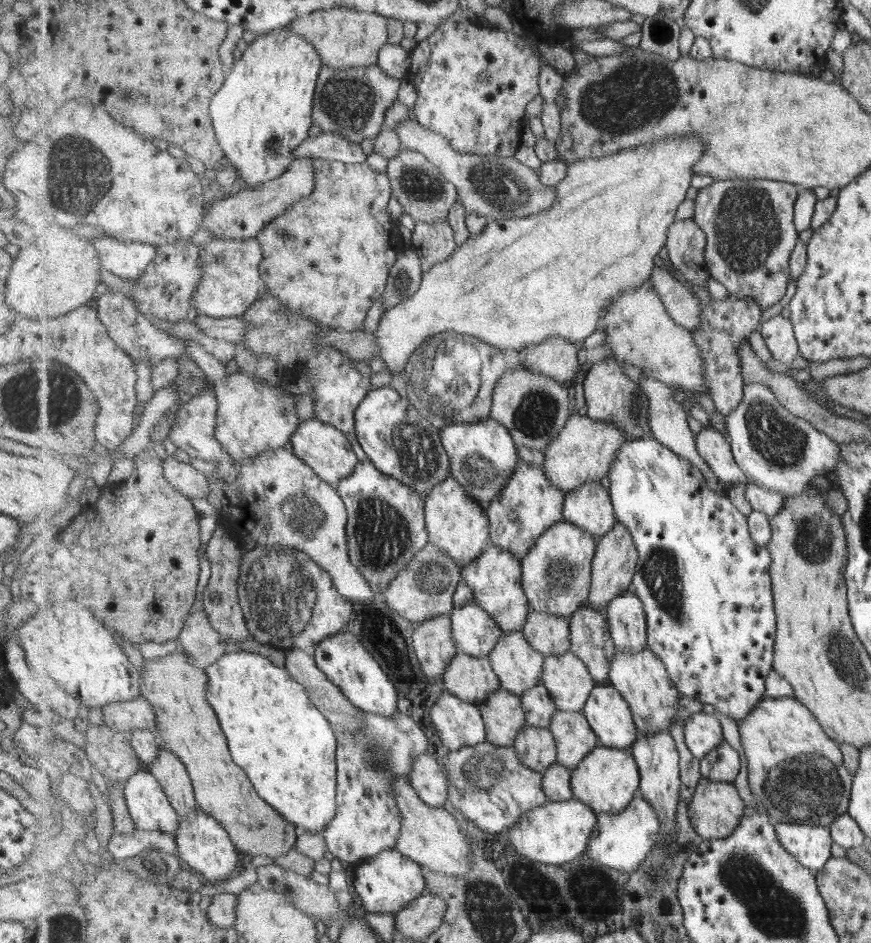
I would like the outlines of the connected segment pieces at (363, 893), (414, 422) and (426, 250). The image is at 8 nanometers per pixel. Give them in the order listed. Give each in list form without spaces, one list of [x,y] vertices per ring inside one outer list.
[[[393,848],[363,861],[358,866],[352,881],[365,910],[379,913],[388,912],[394,915],[427,892],[428,883],[424,870],[425,868],[415,860]]]
[[[393,388],[373,390],[358,407],[355,416],[356,436],[367,458],[380,472],[419,491],[424,498],[451,476],[450,456],[442,443],[441,429],[427,420],[427,412],[399,396]]]
[[[448,220],[435,224],[417,223],[411,240],[421,258],[423,273],[449,260],[459,247],[455,230]]]

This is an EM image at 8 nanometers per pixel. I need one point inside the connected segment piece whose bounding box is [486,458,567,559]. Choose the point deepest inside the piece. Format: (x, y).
(530, 504)

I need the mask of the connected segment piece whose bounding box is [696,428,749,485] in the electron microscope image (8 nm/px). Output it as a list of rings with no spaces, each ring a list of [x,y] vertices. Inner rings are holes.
[[[713,428],[702,430],[697,436],[697,448],[713,473],[723,483],[748,483],[746,473],[735,461],[731,442],[726,435]]]

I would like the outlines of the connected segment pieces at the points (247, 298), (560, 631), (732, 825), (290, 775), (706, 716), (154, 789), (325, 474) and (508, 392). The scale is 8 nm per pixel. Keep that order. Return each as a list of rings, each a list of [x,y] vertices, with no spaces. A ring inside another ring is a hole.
[[[215,238],[203,245],[203,282],[195,291],[194,302],[197,312],[213,318],[233,318],[247,314],[247,309],[263,297],[268,288],[261,272],[261,263],[266,258],[263,244],[256,238]]]
[[[531,611],[521,630],[533,648],[544,655],[562,655],[571,648],[570,618]]]
[[[703,776],[697,785],[691,803],[688,804],[688,808],[692,826],[695,827],[695,831],[704,841],[725,839],[732,836],[738,825],[742,823],[746,810],[745,802],[739,796],[733,783],[715,781]]]
[[[230,649],[219,661],[208,666],[206,672],[210,681],[207,687],[207,700],[211,702],[211,706],[217,712],[223,732],[226,733],[227,740],[231,744],[231,752],[233,752],[235,762],[248,774],[259,796],[262,796],[273,808],[279,810],[286,820],[295,824],[300,833],[324,833],[326,825],[330,824],[331,820],[334,820],[338,811],[338,737],[331,721],[321,714],[322,709],[317,708],[318,705],[314,703],[314,700],[311,700],[307,689],[298,680],[294,679],[294,676],[291,675],[286,667],[279,668],[279,666],[275,666],[269,658],[260,656],[259,653],[255,654],[253,652]]]
[[[708,711],[689,718],[684,726],[684,734],[687,746],[700,761],[725,740],[716,713]]]
[[[139,769],[131,775],[123,783],[123,795],[135,828],[167,832],[175,837],[181,817],[150,770]]]
[[[313,418],[301,421],[295,434],[291,435],[291,443],[292,450],[300,460],[309,465],[320,478],[334,486],[349,477],[360,464],[345,433],[322,420]]]
[[[521,363],[503,373],[503,378],[496,384],[491,416],[509,429],[518,446],[546,449],[566,427],[572,415],[568,385],[539,371],[528,369]]]

